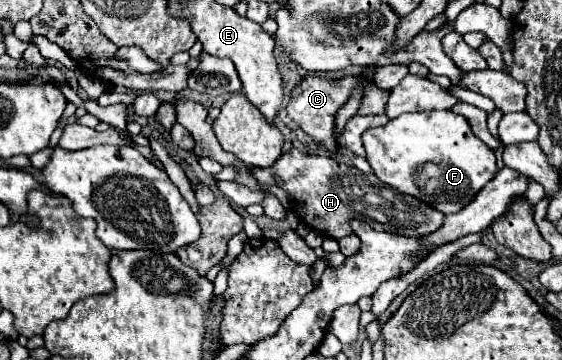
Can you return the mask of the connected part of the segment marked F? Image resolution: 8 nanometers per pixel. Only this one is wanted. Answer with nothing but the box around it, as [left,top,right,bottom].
[362,111,498,215]

